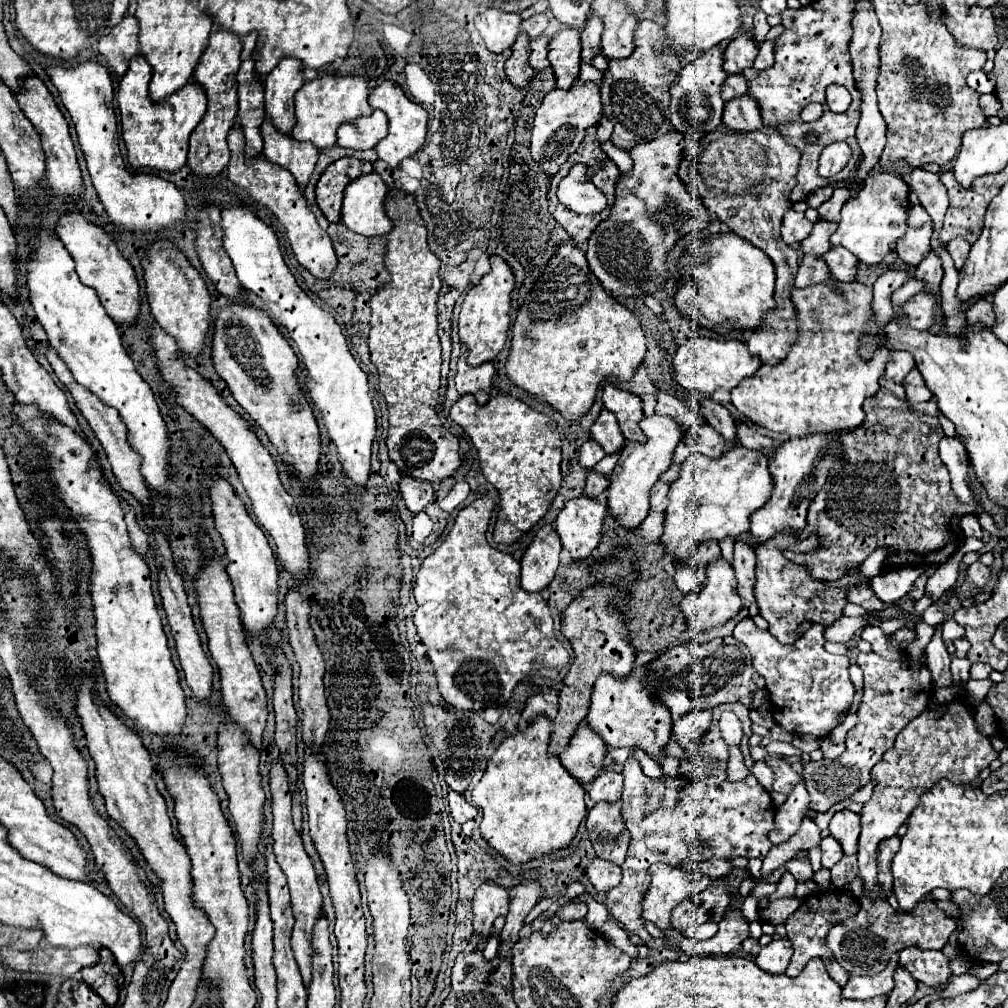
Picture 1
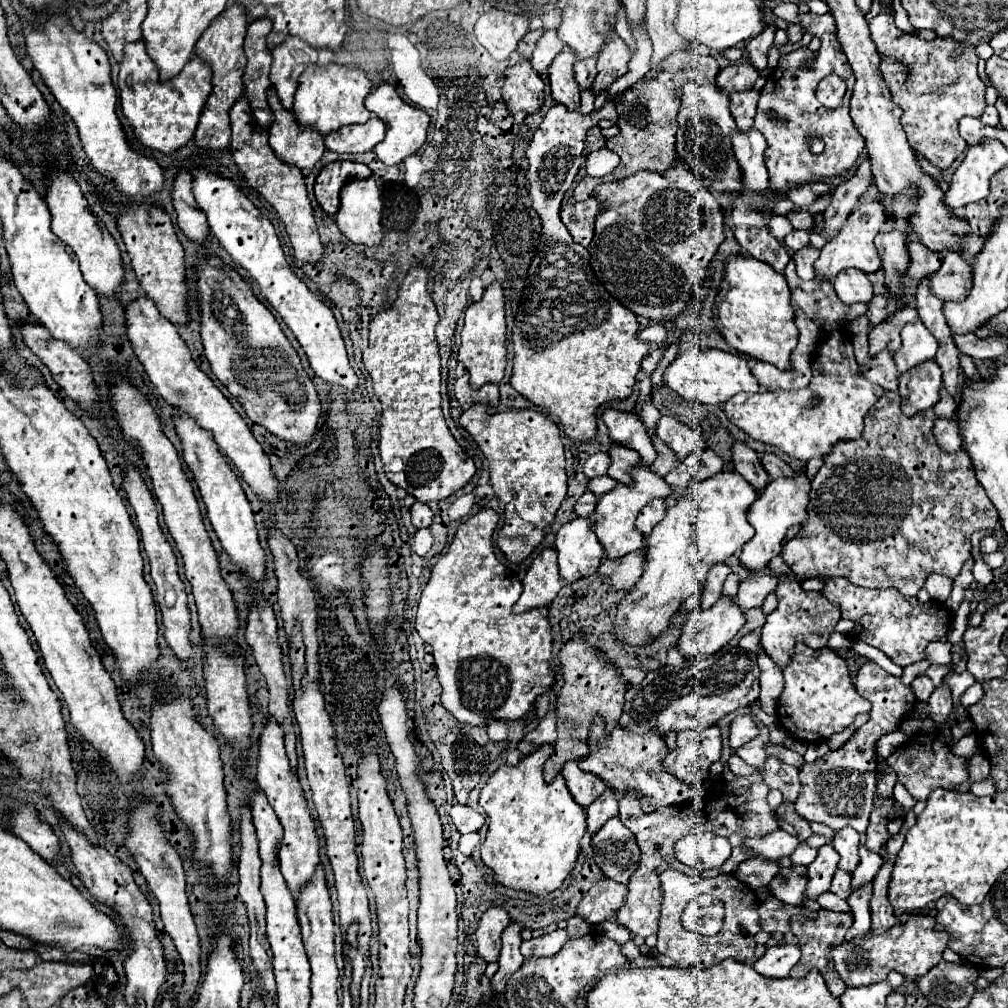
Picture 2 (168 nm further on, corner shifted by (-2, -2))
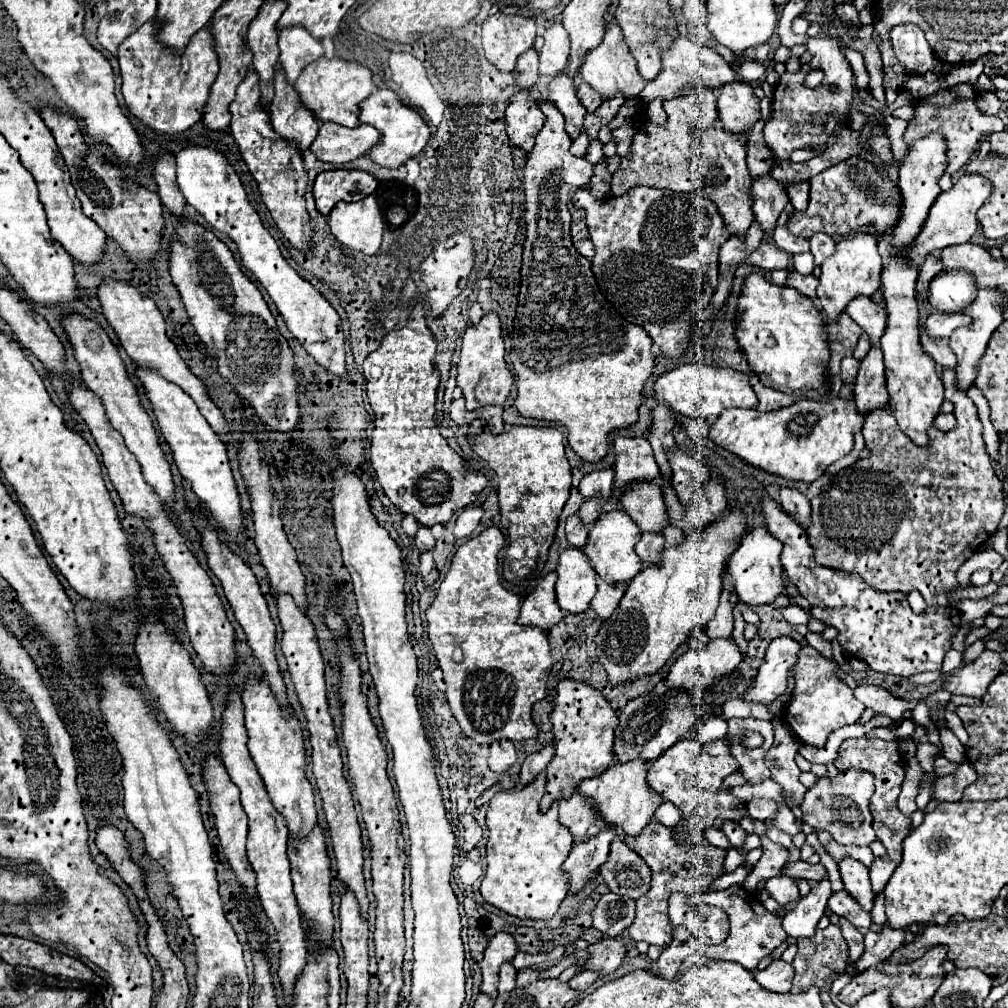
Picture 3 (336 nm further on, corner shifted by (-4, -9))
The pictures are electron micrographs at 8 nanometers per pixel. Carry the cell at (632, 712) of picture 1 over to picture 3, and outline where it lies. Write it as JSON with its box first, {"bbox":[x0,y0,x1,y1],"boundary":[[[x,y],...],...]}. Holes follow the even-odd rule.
{"bbox":[578,761,664,835],"boundary":[[[628,761],[628,763],[612,763],[604,773],[592,779],[584,779],[578,789],[580,793],[592,797],[598,803],[598,809],[606,821],[606,825],[620,825],[624,833],[628,835],[638,835],[654,817],[656,809],[664,803],[664,799],[652,789],[648,789],[646,783],[646,773],[648,773],[648,761]]]}

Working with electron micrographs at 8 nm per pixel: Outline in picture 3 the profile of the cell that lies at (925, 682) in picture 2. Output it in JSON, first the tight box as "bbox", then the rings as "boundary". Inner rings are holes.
{"bbox":[760,491,960,677],"boundary":[[[768,491],[762,493],[760,501],[768,531],[784,543],[780,561],[788,579],[810,601],[812,615],[838,629],[838,643],[844,651],[866,661],[874,671],[888,675],[908,677],[942,669],[944,655],[952,647],[952,637],[960,631],[960,611],[954,605],[928,607],[924,613],[916,615],[904,593],[882,593],[868,587],[856,575],[818,565],[806,531],[792,519],[792,515],[788,515],[782,505],[768,495]]]}

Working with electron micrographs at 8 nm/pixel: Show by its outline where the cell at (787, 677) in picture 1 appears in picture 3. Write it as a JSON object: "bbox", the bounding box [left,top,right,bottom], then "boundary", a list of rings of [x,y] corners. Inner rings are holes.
{"bbox":[782,645,866,747],"boundary":[[[804,645],[800,649],[800,661],[794,667],[794,687],[790,691],[790,701],[782,711],[782,719],[804,745],[824,747],[832,731],[856,723],[866,709],[864,703],[854,697],[852,689],[838,677],[836,669],[838,663],[820,655],[814,647]]]}

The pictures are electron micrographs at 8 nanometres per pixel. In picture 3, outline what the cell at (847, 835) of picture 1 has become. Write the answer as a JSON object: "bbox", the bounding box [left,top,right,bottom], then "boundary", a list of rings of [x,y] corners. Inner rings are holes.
{"bbox":[838,857,874,909],"boundary":[[[844,857],[838,861],[838,869],[844,881],[844,889],[866,909],[872,909],[874,903],[874,891],[870,887],[870,877],[868,877],[868,869],[860,863],[854,861],[852,857]]]}

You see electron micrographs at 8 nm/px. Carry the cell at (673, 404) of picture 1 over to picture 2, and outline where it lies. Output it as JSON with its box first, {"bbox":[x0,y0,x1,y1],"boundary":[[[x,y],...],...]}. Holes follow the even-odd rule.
{"bbox":[656,416,706,462],"boundary":[[[670,416],[660,418],[656,434],[668,448],[672,448],[678,454],[678,462],[682,462],[688,454],[702,450],[706,446],[704,440],[692,428],[676,422]]]}

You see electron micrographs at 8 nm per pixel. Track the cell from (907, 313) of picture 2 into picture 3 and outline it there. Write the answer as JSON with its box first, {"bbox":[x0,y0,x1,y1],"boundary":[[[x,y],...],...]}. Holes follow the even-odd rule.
{"bbox":[854,347,890,413],"boundary":[[[872,347],[868,355],[862,359],[858,379],[854,385],[854,397],[856,397],[858,411],[864,411],[864,413],[870,413],[890,403],[890,397],[886,391],[884,355],[880,347]]]}

